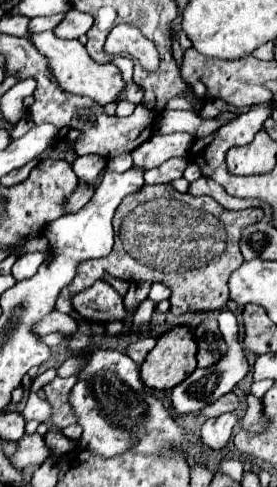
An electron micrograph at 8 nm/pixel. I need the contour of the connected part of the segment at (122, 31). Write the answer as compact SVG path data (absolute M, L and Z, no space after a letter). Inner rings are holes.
M127 23L117 25L109 33L105 43L107 43L107 53L109 51L125 51L125 53L137 57L147 71L157 69L159 53L155 49L153 41L149 41L145 35L141 35L141 31L137 27L127 25Z

